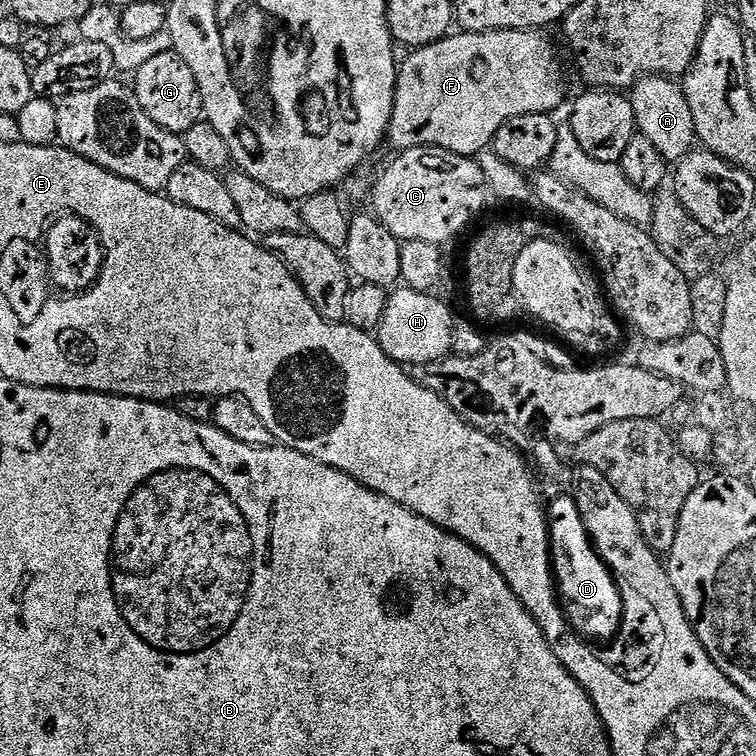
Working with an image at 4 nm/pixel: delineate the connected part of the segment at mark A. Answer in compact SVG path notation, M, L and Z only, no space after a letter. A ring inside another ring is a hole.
M641 76L630 89L630 99L639 135L650 138L664 160L679 162L693 151L697 143L694 114L690 114L690 102L686 102L683 87L675 79L667 76Z

